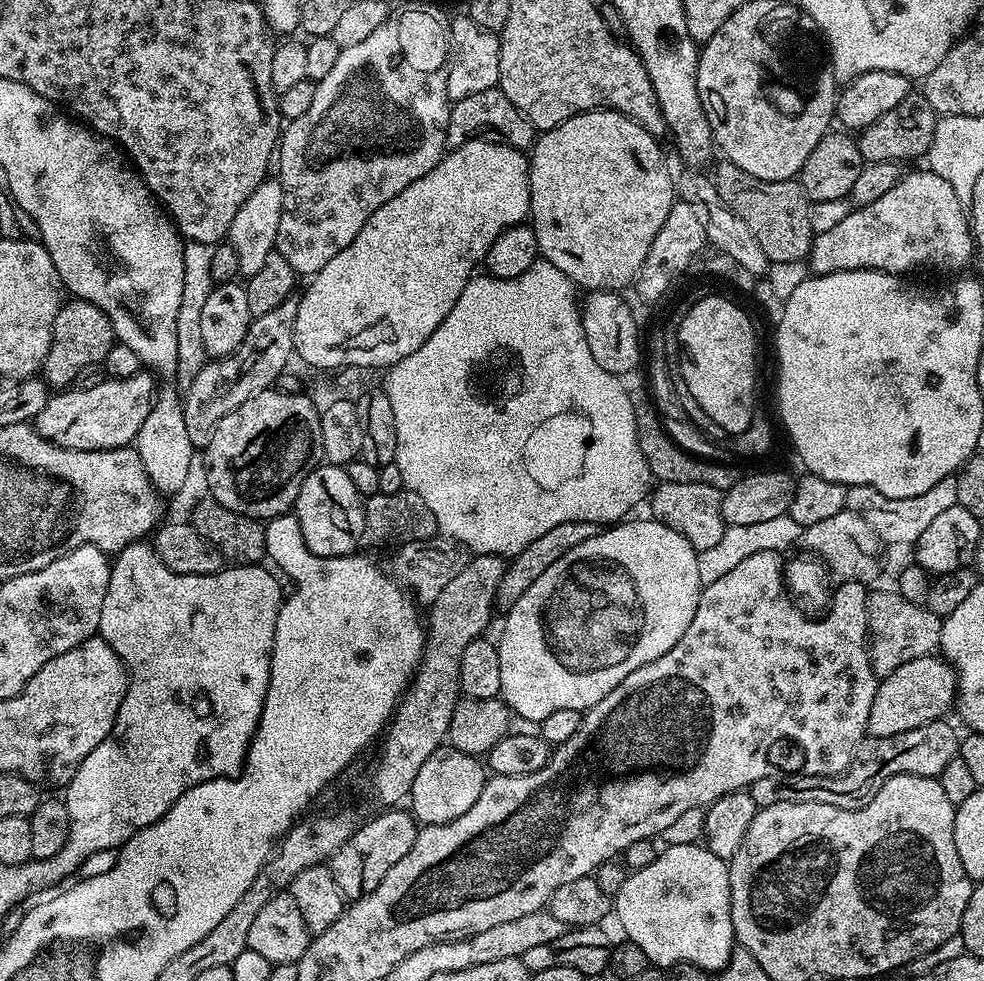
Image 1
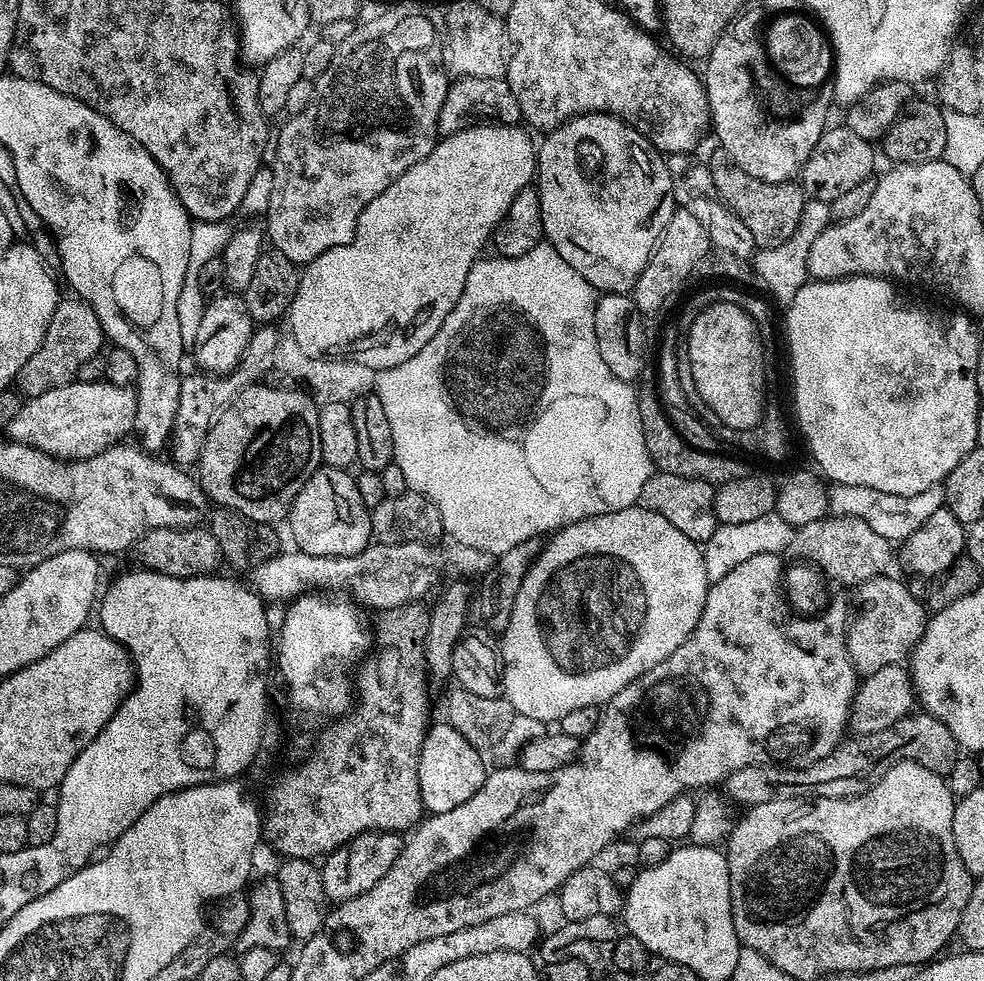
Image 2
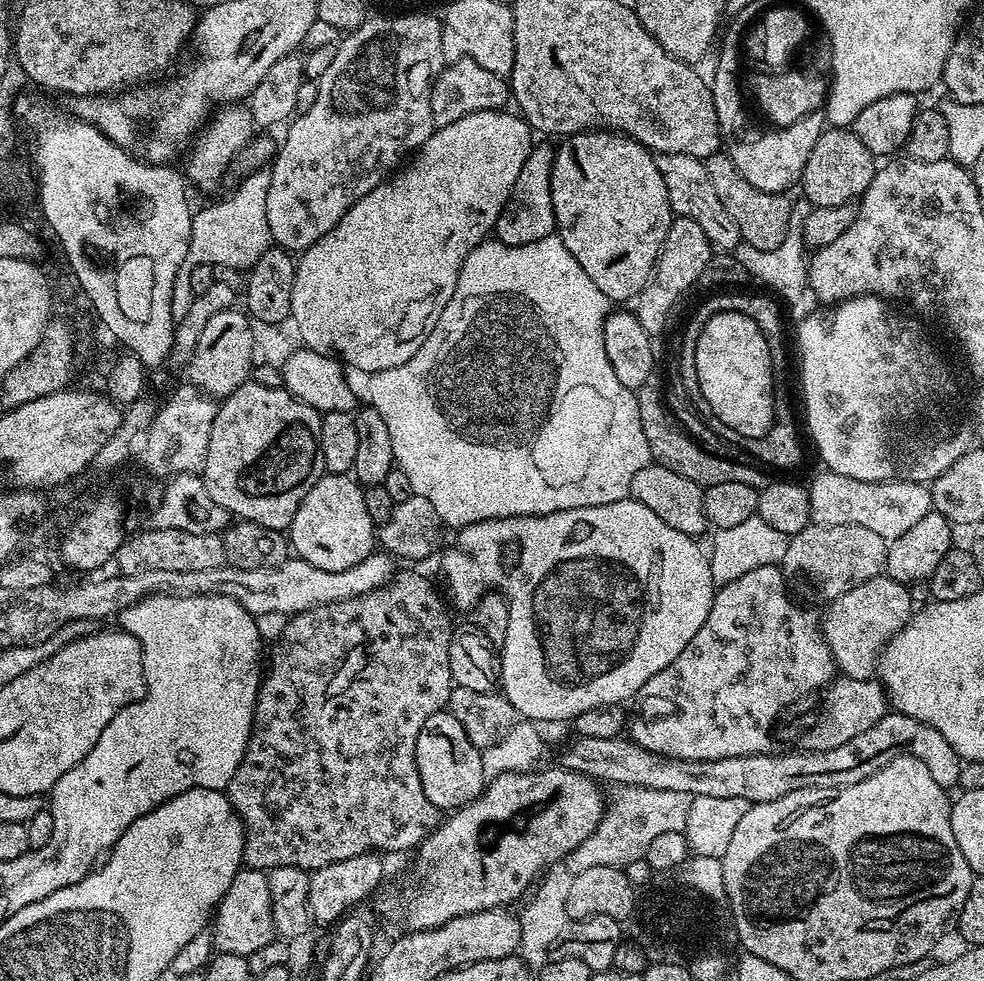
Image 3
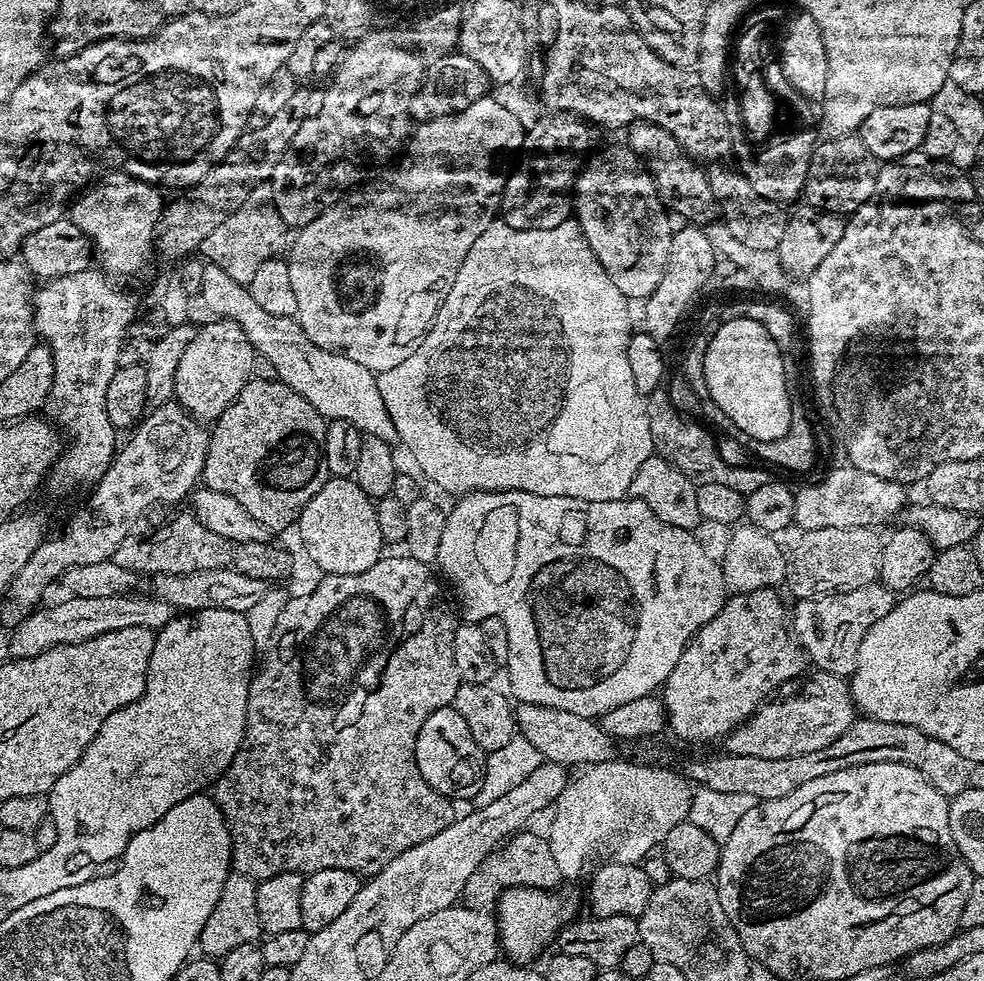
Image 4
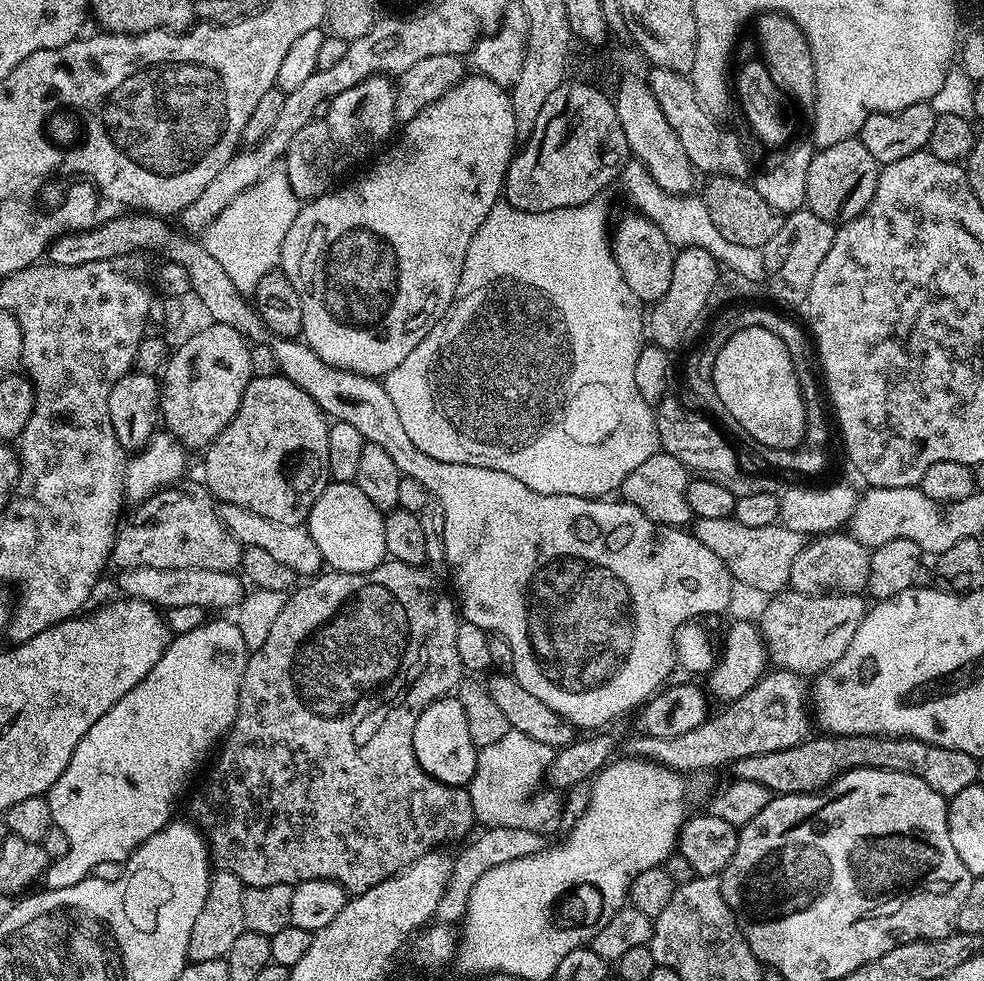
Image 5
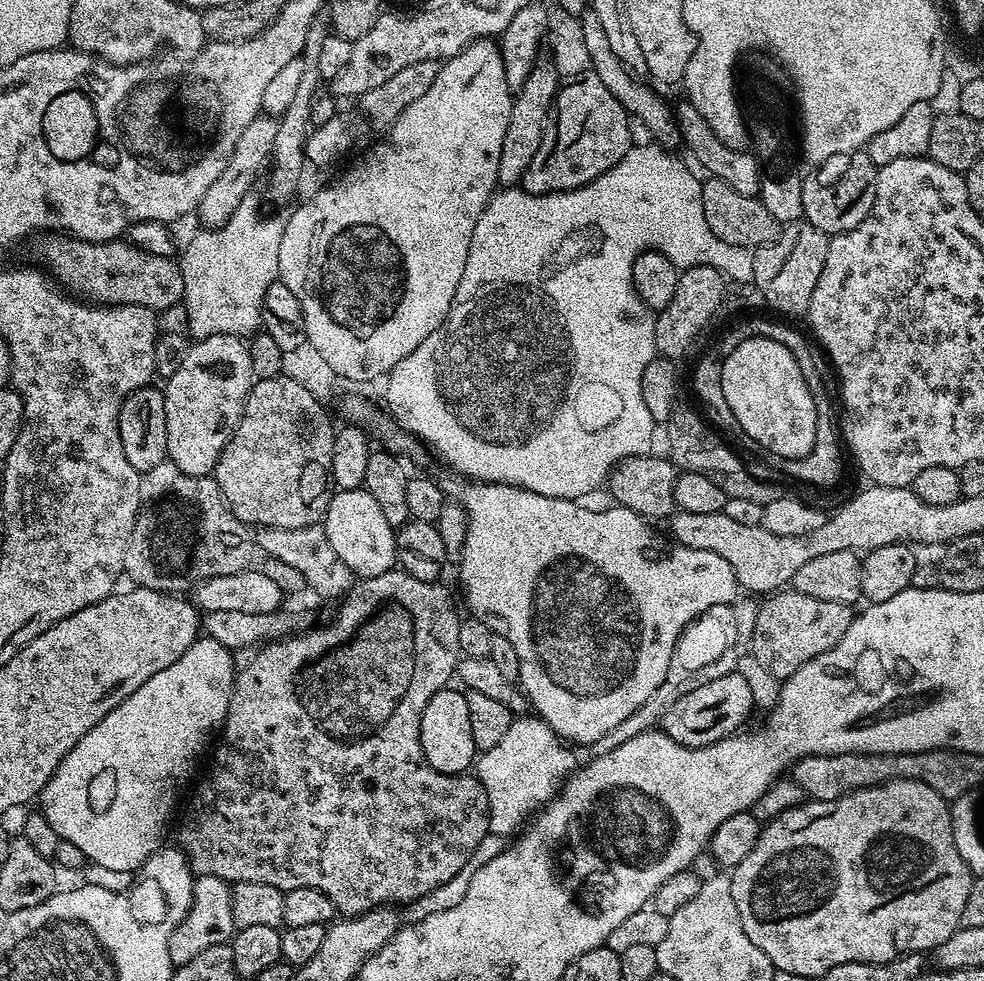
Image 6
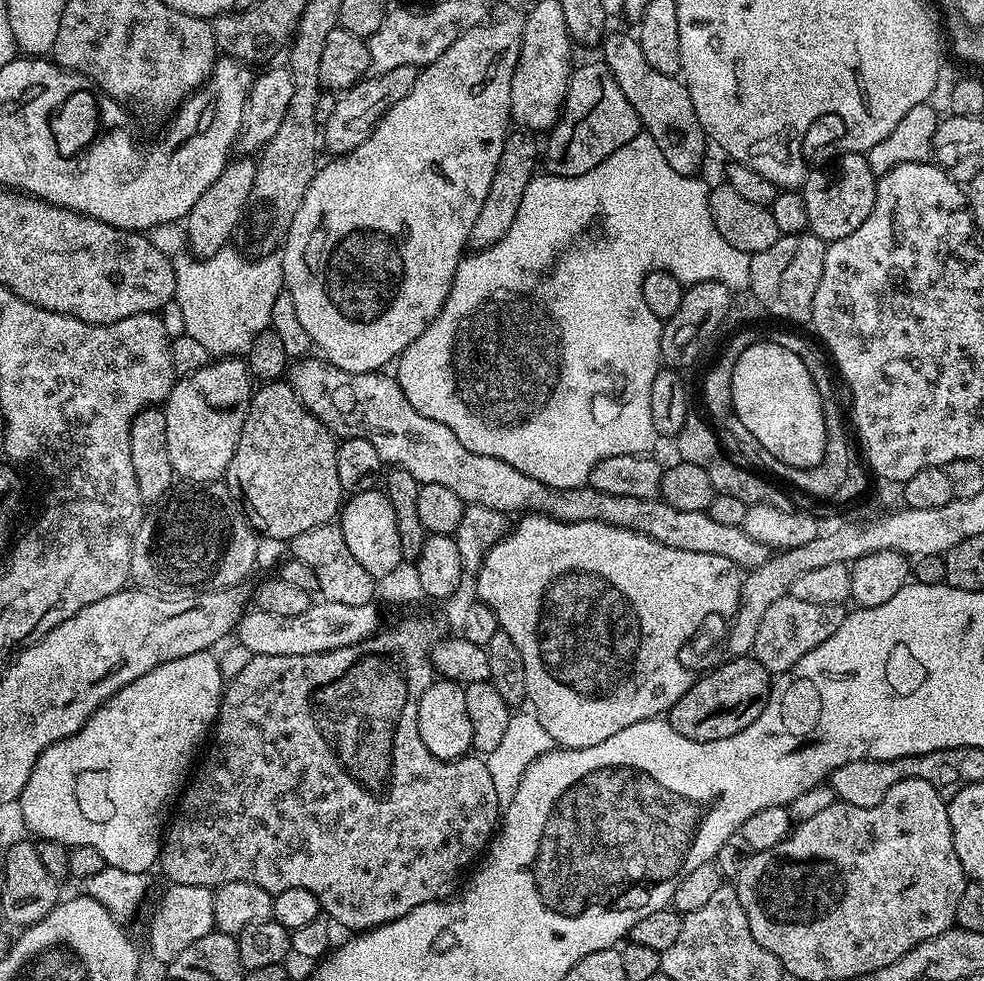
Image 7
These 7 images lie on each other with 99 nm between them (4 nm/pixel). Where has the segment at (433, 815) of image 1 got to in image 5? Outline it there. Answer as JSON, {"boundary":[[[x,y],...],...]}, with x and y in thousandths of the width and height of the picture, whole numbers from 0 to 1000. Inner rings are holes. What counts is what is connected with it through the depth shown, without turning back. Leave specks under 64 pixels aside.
{"boundary":[[[462,708],[449,709],[433,720],[433,724],[429,724],[425,740],[421,740],[421,769],[425,773],[425,781],[429,781],[433,789],[450,799],[462,803],[473,802],[482,793],[485,768],[486,765],[478,752],[470,716]]]}

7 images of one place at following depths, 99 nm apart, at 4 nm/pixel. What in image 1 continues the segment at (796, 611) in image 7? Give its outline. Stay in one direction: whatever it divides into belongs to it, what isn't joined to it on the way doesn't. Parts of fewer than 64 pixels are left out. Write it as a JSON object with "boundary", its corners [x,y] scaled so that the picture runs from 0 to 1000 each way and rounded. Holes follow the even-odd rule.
{"boundary":[[[914,602],[889,603],[882,609],[882,642],[884,645],[884,668],[891,690],[903,689],[917,675],[929,671],[946,669],[955,655],[956,629],[951,628],[941,618],[921,614]]]}

